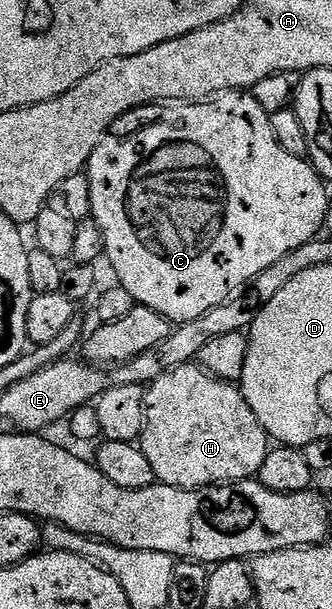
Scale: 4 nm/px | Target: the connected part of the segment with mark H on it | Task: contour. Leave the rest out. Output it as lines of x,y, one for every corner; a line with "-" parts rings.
191,362
156,378
146,388
146,421
140,437
142,453
152,462
157,483
177,488
208,488
257,477
272,441
256,422
241,387
216,378

